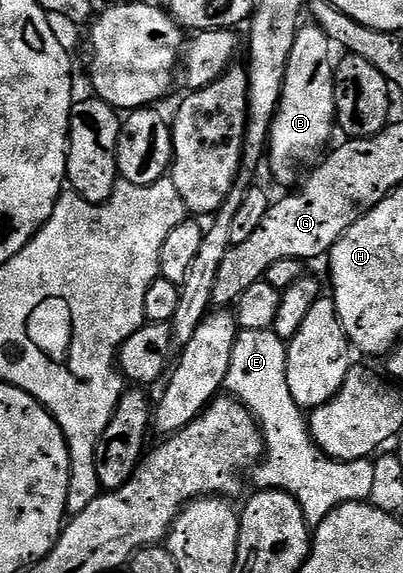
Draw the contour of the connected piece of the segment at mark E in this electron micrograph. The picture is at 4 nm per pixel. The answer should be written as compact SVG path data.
M275 329L240 330L236 335L234 356L230 360L230 372L226 372L224 390L250 411L260 426L260 433L264 436L266 453L250 474L250 482L253 482L253 487L256 490L285 490L286 493L293 494L300 502L309 527L315 528L322 520L326 520L326 516L330 516L330 512L334 512L334 508L347 502L369 501L375 464L374 461L367 458L340 462L337 458L331 458L320 451L310 433L305 411L296 403L294 396L290 396L290 384L286 380L284 371L287 366L288 347L285 339L278 337Z

